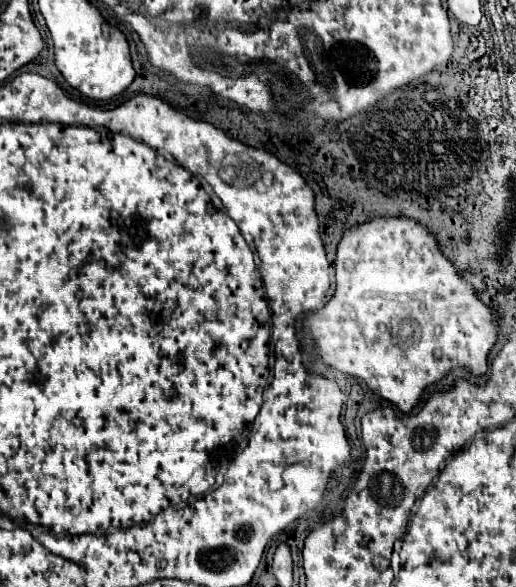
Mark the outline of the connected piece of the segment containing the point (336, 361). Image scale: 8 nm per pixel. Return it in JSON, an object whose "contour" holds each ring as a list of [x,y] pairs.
{"contour":[[[387,216],[387,218],[373,218],[371,222],[359,224],[359,226],[351,228],[349,232],[343,234],[343,238],[339,242],[339,248],[337,248],[337,292],[335,292],[335,296],[321,310],[317,310],[315,314],[311,314],[305,320],[305,328],[317,340],[319,358],[325,364],[329,364],[329,366],[333,366],[333,368],[337,368],[341,372],[347,372],[347,374],[353,374],[353,376],[363,378],[367,382],[367,386],[375,394],[379,394],[383,400],[393,402],[401,412],[411,412],[413,406],[419,402],[421,392],[429,384],[439,382],[445,376],[445,372],[451,370],[451,368],[455,368],[455,366],[469,366],[469,370],[473,374],[481,376],[487,370],[487,352],[495,344],[495,334],[497,334],[493,312],[475,296],[473,288],[465,280],[461,280],[457,276],[453,262],[449,262],[439,252],[437,242],[435,242],[435,236],[431,236],[427,232],[427,228],[423,228],[415,220],[409,220],[409,218],[391,218],[391,216]]]}

